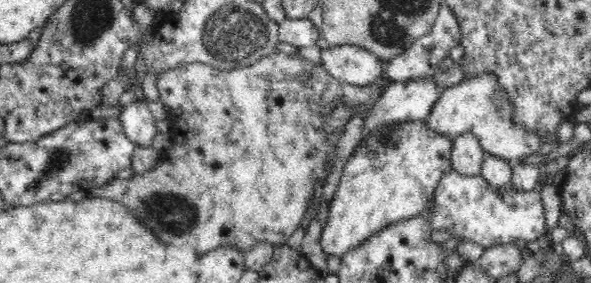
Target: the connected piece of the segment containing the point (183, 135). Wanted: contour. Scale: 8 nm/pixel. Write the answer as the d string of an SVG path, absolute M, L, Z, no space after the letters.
M280 52L261 58L256 64L239 69L218 70L210 65L202 63L182 63L180 66L168 69L157 76L157 88L161 102L167 110L170 138L172 146L161 153L157 164L143 174L135 174L128 179L112 179L101 188L91 189L86 196L92 198L108 198L110 201L124 205L140 222L154 233L154 237L166 245L182 247L190 245L198 255L210 250L230 246L242 252L250 250L255 245L268 243L272 245L286 243L293 232L300 226L309 202L314 198L314 188L319 181L325 182L330 174L335 161L335 150L339 138L343 135L344 127L352 115L360 115L365 119L372 105L385 92L388 83L382 79L368 84L368 86L354 86L344 83L331 74L321 65L313 65L310 61L300 56L288 56Z

